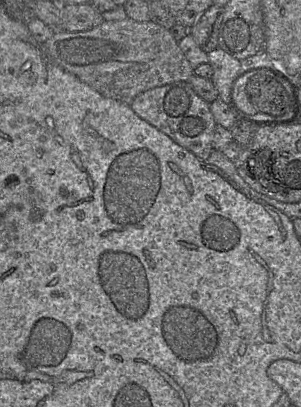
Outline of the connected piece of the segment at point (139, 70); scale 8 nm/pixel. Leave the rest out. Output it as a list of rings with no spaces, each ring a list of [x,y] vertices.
[[[127,17],[119,21],[104,20],[93,29],[82,32],[55,30],[43,46],[60,68],[104,97],[128,105],[147,90],[176,82],[188,82],[194,75],[194,68],[171,32],[152,21],[136,22]]]

